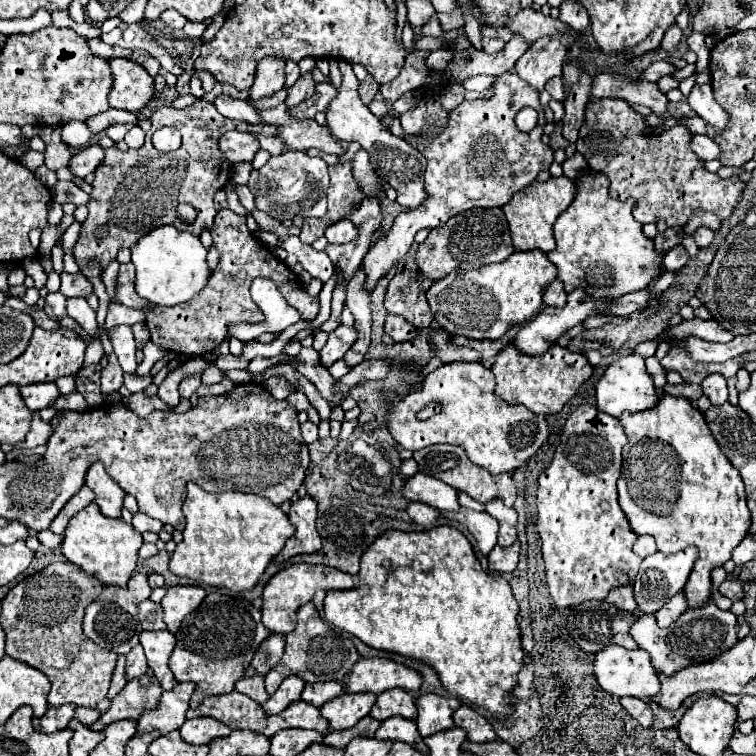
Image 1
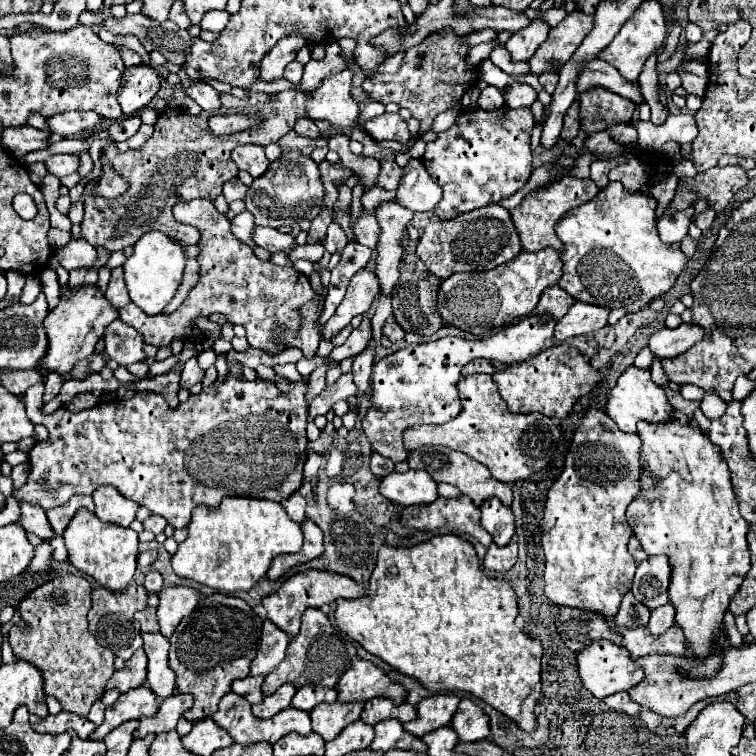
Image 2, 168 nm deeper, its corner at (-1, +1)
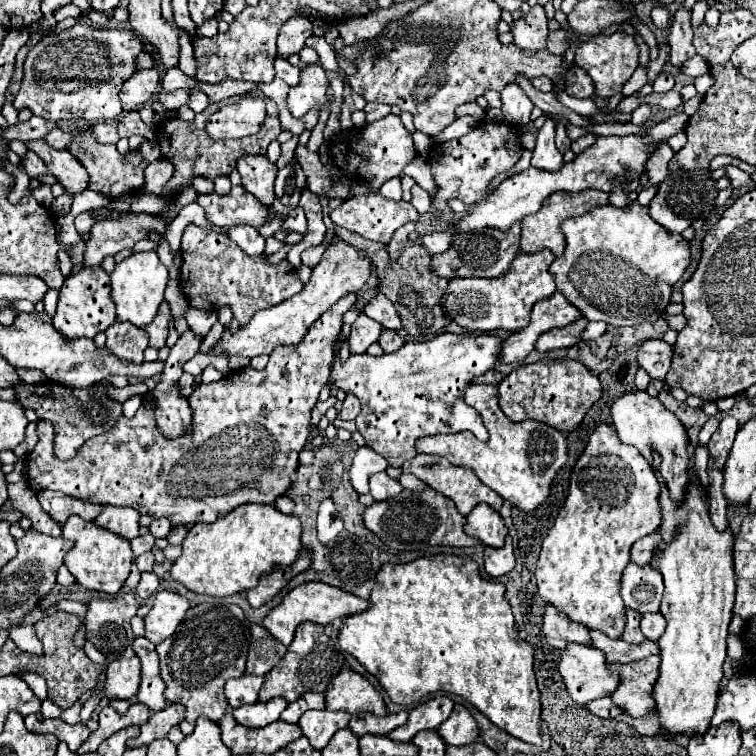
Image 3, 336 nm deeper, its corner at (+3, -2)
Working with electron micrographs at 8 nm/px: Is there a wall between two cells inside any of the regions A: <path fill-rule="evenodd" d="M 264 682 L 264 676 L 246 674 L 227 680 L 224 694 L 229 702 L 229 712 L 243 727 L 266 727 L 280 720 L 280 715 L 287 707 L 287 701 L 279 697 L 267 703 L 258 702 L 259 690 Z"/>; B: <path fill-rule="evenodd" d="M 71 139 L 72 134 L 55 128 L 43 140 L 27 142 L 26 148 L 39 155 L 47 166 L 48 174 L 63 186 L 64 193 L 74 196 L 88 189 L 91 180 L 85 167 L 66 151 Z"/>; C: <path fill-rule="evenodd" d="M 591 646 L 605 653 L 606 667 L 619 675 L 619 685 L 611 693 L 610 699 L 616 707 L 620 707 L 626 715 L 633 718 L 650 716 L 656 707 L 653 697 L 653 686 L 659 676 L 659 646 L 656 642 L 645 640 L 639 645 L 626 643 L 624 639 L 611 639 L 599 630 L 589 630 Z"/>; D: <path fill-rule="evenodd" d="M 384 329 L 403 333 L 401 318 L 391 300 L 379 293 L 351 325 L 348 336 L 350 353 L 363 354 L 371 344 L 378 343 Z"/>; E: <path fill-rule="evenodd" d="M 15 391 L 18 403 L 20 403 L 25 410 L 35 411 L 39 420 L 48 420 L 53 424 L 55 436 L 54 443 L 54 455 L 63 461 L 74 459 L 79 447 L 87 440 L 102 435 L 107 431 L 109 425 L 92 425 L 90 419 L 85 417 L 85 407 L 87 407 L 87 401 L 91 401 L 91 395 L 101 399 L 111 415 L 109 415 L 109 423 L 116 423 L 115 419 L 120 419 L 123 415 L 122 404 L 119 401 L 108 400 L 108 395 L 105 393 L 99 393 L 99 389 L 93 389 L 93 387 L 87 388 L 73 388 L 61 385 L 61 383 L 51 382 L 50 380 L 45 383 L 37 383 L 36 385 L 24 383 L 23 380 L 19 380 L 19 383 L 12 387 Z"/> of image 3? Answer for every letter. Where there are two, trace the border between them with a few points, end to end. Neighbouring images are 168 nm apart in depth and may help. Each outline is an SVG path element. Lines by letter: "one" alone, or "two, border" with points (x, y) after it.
A: two, border (257, 702), (242, 704), (229, 710)
B: two, border (41, 140), (44, 140), (54, 148), (65, 150)
C: two, border (657, 655), (650, 654), (644, 658), (623, 663), (606, 662)
D: two, border (363, 312), (377, 320), (384, 328)
E: one

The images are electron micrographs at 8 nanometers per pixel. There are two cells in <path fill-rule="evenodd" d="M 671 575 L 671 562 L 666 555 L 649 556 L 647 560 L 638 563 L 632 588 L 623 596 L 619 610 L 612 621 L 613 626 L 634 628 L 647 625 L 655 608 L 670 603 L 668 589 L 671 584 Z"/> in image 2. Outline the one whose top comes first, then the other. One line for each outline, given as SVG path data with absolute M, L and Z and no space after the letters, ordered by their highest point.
M666 555L649 556L638 563L630 591L637 601L653 611L670 603L668 589L671 575L671 562Z
M631 591L625 593L619 610L612 621L613 626L634 628L647 625L652 611L637 601Z

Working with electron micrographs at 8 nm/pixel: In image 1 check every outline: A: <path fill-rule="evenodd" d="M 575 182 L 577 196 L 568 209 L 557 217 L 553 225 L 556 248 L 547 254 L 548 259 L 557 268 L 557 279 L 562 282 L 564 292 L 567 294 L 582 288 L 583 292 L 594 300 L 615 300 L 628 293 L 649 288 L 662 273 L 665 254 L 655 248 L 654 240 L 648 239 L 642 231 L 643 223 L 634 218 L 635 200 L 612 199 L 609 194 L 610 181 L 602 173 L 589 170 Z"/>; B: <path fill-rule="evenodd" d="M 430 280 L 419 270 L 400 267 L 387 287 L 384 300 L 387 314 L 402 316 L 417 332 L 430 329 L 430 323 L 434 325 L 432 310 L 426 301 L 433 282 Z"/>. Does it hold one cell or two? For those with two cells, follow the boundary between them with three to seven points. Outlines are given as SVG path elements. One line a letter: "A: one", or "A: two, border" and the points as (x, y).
A: one
B: one

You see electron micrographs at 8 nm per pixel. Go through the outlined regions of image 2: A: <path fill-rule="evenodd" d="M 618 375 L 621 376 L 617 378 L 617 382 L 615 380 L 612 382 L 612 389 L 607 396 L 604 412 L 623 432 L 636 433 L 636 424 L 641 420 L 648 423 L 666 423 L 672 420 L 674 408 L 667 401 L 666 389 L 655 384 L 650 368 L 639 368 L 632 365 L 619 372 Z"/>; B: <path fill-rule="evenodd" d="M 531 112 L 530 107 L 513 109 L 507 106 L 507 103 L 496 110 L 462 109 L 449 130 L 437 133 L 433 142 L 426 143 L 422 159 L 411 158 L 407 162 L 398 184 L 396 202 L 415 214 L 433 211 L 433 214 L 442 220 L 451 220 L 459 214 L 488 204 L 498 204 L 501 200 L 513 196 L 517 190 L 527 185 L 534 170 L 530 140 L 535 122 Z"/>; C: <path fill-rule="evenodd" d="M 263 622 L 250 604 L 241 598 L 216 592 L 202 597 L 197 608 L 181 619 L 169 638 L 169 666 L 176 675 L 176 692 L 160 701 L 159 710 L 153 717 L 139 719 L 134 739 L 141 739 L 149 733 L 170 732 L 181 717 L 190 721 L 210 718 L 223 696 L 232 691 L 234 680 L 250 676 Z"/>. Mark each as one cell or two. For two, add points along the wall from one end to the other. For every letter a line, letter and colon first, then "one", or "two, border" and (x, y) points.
A: one
B: two, border (422, 159), (421, 161), (426, 172), (442, 190), (441, 197), (432, 208), (433, 210)
C: two, border (176, 691), (187, 692), (192, 695), (192, 706), (182, 714), (183, 716)

